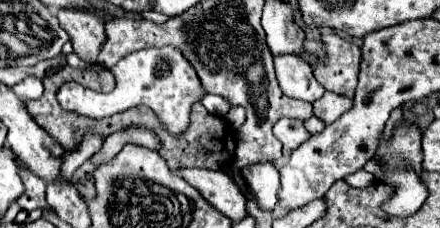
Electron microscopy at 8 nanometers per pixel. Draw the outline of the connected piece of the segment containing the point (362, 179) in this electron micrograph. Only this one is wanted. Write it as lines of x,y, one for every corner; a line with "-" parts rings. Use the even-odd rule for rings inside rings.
360,169
354,174
346,176
344,180
352,187
365,188
368,187
372,181
374,181
374,175
370,175
368,171

